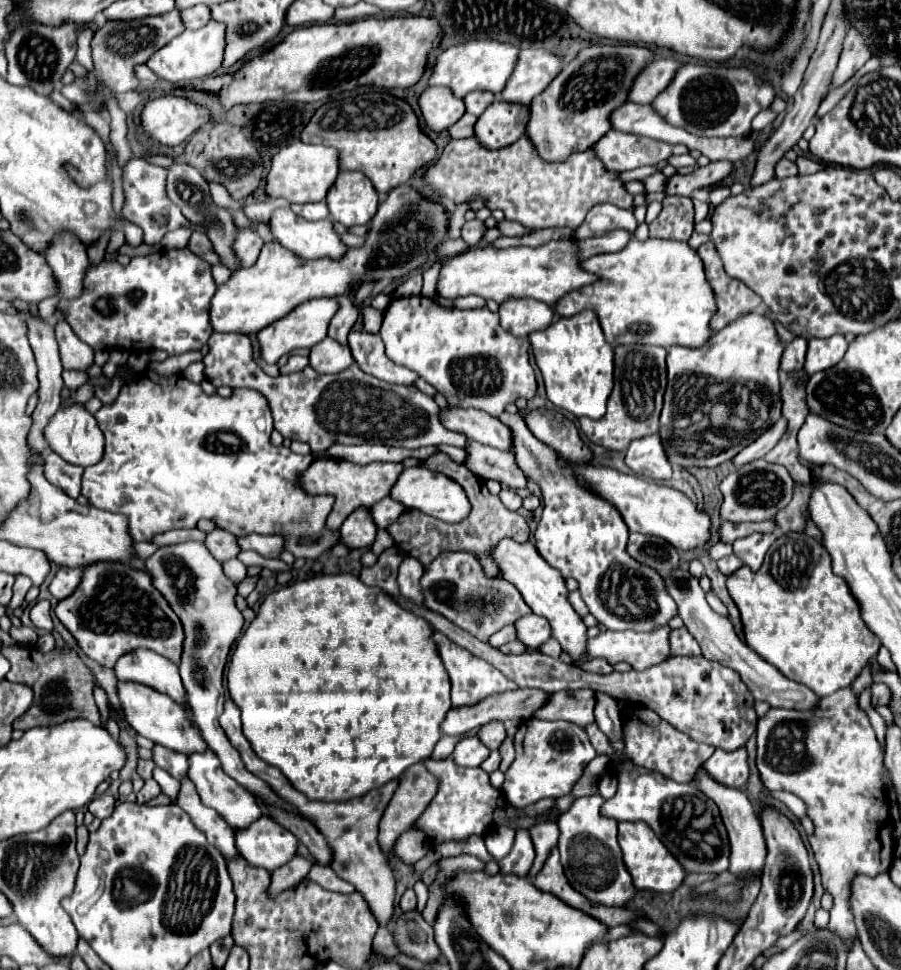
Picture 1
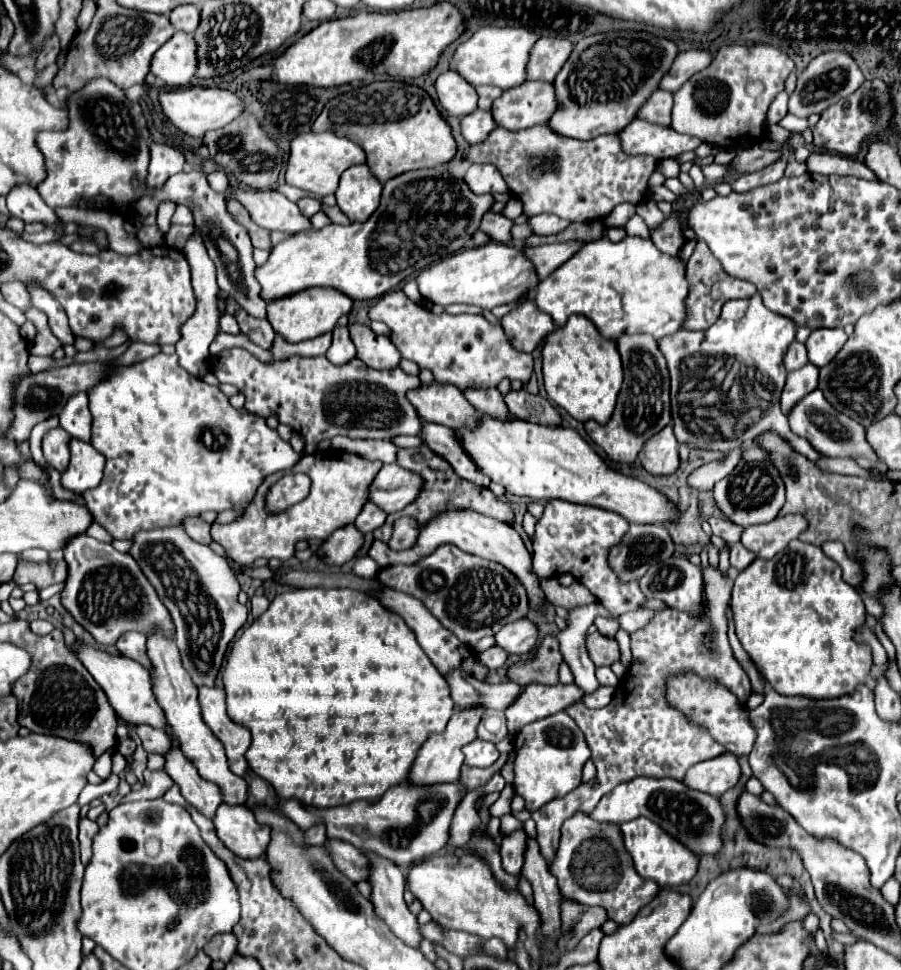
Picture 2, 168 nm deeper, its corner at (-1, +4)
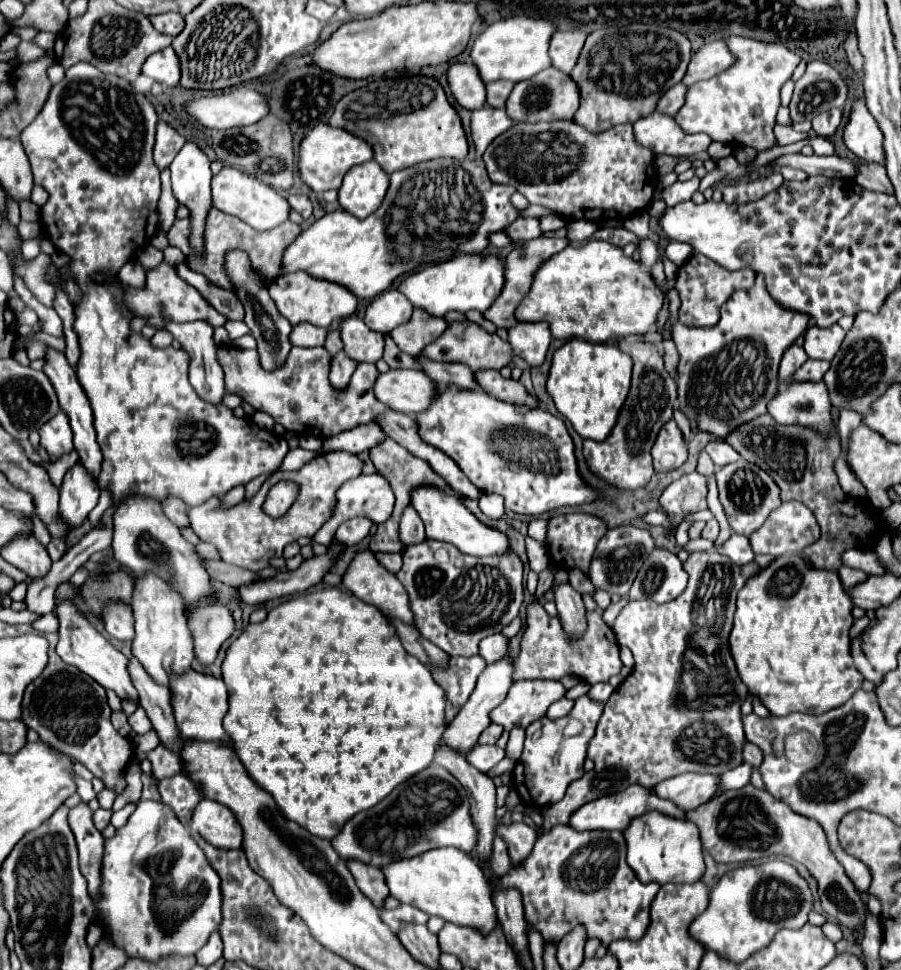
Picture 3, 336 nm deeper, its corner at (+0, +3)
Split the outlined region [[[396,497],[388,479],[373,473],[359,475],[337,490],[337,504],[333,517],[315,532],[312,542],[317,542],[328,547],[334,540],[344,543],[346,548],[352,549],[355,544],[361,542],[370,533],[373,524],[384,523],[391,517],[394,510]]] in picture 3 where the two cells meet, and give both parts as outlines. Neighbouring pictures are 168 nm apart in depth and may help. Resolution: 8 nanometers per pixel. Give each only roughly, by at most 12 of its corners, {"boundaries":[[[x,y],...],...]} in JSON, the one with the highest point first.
{"boundaries":[[[380,473],[359,475],[337,490],[333,517],[312,542],[328,547],[341,523],[391,517],[396,497]],[[365,517],[338,527],[334,540],[352,549],[369,535],[373,524]]]}

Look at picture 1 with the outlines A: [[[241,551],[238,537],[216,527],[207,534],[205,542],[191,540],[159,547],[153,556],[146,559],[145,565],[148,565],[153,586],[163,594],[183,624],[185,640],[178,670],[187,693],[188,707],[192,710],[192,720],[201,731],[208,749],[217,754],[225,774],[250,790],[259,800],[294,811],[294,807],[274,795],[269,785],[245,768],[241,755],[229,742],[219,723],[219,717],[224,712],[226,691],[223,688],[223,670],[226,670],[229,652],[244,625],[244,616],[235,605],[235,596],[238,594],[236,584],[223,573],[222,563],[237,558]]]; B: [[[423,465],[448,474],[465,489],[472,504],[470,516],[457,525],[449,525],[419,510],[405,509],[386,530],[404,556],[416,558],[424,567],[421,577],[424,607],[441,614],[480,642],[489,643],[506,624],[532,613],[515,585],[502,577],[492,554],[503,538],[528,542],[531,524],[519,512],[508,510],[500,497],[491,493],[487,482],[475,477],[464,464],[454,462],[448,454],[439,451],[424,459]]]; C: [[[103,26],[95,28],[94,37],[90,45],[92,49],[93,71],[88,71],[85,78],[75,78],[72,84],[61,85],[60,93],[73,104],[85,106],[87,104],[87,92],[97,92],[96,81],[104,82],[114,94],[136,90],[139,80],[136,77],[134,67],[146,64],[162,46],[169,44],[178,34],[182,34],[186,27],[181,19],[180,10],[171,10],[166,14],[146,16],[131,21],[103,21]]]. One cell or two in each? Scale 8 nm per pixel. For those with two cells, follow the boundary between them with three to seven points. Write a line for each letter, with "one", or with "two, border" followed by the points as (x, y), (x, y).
A: two, border (204, 542), (208, 551), (221, 563)
B: two, border (426, 569), (442, 551), (462, 550), (474, 557), (488, 577), (501, 577)
C: one

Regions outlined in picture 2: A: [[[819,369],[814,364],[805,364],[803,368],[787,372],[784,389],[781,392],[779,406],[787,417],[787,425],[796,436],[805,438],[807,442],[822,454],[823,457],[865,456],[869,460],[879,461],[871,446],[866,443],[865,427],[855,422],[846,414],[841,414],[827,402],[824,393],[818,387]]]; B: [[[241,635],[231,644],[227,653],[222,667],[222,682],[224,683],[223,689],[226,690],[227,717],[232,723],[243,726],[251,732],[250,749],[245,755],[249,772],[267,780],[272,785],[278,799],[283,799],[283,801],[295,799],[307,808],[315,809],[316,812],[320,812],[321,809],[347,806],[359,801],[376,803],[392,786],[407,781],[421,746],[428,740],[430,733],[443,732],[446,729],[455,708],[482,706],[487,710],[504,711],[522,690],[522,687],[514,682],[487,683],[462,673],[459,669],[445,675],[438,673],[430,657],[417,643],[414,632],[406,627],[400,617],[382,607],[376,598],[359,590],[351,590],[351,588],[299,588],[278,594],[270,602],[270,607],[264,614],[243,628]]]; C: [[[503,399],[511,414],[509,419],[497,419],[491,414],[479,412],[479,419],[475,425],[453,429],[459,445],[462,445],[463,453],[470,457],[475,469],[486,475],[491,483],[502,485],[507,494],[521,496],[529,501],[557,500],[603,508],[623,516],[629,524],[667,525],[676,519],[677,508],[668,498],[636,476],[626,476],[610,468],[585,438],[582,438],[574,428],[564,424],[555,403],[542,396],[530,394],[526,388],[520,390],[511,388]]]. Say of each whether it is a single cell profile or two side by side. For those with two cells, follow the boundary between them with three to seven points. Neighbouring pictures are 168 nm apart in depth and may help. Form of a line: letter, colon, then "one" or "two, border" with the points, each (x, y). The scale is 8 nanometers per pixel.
A: two, border (816, 389), (800, 398), (786, 412), (786, 415)
B: two, border (444, 675), (449, 696), (455, 707)
C: two, border (511, 417), (533, 422), (543, 422), (545, 424), (563, 424)

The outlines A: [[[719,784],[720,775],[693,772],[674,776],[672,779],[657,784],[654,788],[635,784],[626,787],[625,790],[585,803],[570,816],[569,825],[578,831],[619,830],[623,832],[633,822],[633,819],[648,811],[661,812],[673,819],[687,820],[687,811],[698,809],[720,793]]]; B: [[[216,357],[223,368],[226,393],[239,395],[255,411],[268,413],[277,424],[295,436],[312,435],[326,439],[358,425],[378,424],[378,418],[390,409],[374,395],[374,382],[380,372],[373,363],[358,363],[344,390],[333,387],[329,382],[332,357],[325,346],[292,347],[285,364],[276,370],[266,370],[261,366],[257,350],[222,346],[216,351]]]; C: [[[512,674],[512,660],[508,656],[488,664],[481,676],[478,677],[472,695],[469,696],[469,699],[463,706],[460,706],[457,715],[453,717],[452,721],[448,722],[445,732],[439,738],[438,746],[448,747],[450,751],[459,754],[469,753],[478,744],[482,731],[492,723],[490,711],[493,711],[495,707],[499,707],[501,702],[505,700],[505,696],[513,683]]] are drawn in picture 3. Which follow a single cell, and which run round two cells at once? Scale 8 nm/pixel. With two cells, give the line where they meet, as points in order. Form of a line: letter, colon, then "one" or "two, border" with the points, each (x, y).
A: two, border (654, 787), (654, 791), (661, 797), (669, 798), (687, 810)
B: one
C: one

